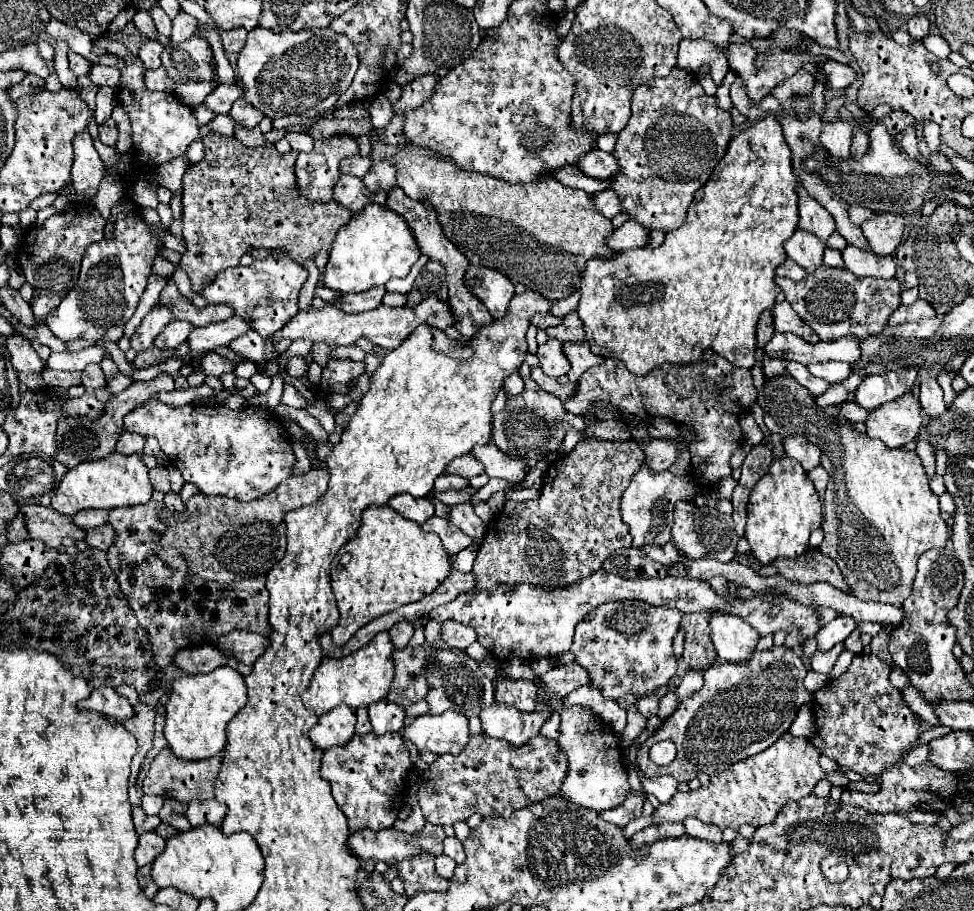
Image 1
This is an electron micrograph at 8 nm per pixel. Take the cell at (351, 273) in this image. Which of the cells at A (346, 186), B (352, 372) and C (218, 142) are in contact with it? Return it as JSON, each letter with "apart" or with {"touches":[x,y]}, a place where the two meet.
{"A":{"touches":[369,203]},"B":"apart","C":{"touches":[337,232]}}

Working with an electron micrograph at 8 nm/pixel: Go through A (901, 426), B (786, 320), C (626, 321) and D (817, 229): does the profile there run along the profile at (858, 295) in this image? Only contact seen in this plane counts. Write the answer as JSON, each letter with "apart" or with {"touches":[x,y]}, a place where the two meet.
{"A":"apart","B":{"touches":[802,319]},"C":{"touches":[776,283]},"D":"apart"}

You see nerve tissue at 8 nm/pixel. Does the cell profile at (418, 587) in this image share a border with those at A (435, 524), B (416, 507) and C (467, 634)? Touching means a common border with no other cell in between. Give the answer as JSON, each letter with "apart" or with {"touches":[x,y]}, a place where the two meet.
{"A":{"touches":[438,536]},"B":{"touches":[402,515]},"C":"apart"}

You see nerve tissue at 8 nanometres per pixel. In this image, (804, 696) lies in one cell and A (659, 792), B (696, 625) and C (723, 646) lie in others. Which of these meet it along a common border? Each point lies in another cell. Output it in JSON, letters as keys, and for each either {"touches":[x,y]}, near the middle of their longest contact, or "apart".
{"A":{"touches":[659,776]},"B":{"touches":[710,665]},"C":{"touches":[736,662]}}

